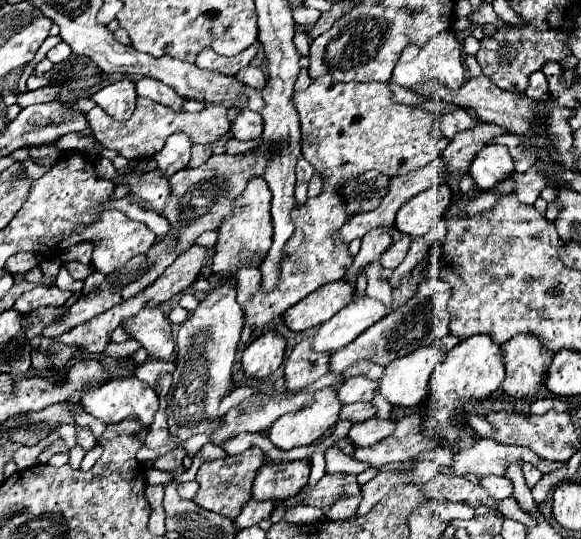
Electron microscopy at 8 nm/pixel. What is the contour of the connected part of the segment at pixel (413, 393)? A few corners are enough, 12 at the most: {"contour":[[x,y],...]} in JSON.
{"contour":[[429,344],[385,366],[379,392],[417,406],[443,350]]}

